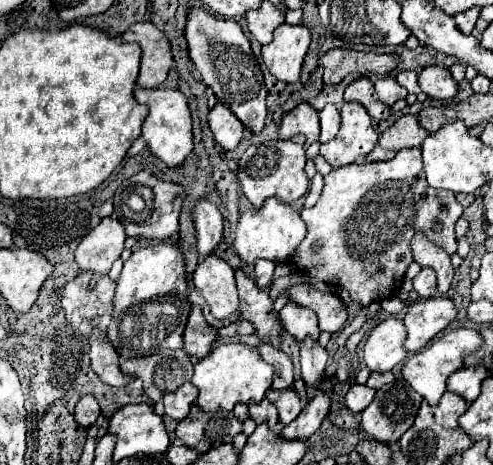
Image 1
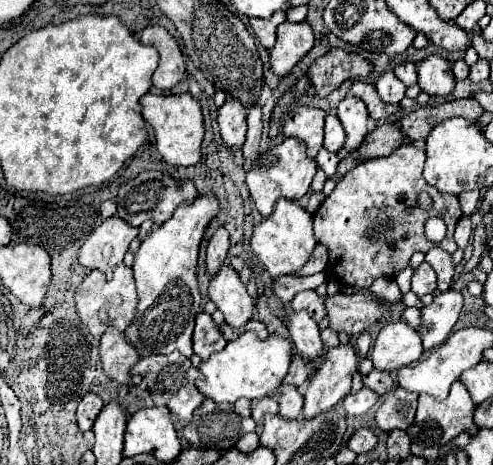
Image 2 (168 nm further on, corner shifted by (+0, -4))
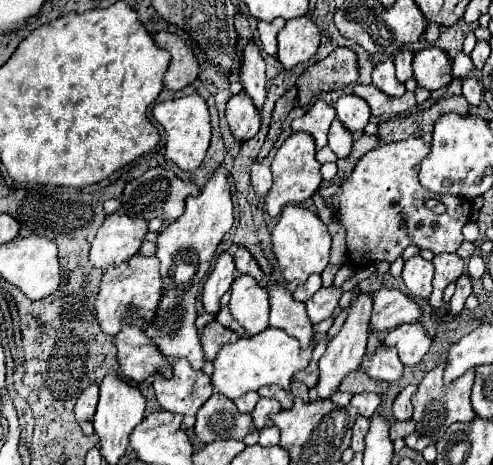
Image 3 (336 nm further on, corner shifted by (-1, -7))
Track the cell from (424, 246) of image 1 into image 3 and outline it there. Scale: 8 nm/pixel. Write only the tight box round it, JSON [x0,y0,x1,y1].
[428,254,464,308]

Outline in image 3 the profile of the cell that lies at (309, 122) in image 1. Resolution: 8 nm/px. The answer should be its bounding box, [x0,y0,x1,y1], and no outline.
[292,100,336,150]

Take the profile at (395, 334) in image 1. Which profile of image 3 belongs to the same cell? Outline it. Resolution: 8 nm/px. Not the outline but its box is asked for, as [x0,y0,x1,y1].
[384,324,430,366]

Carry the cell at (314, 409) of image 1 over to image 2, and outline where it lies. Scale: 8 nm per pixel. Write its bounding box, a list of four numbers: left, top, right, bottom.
[301,343,359,419]

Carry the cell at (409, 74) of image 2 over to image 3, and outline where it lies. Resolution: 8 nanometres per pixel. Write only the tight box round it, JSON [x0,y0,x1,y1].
[394,50,414,84]

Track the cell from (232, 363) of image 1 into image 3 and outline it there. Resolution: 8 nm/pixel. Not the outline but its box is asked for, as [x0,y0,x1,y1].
[212,328,314,400]

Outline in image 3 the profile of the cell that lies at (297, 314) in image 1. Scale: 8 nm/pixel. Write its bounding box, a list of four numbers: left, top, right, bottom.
[306,288,340,324]

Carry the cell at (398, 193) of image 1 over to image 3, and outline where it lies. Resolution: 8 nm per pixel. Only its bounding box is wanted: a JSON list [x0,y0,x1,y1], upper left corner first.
[336,138,472,268]

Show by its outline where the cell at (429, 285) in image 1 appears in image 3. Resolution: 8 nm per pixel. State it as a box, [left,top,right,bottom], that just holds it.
[402,256,434,300]

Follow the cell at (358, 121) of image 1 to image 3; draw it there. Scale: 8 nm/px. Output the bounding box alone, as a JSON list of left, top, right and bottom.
[334,94,370,134]

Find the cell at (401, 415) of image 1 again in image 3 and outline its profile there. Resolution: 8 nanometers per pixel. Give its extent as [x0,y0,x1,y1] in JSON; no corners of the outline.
[392,386,416,422]

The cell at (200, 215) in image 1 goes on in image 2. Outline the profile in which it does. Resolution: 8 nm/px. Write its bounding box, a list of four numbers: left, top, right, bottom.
[207,227,229,277]

